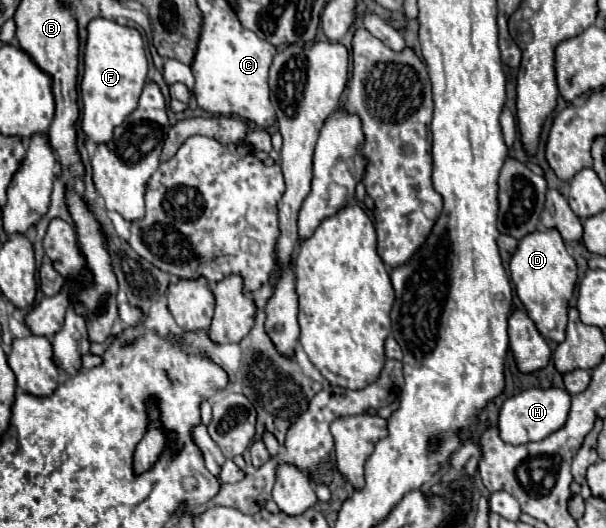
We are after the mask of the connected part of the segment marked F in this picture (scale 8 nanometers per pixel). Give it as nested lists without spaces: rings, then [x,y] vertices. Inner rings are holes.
[[[93,19],[87,25],[85,45],[85,71],[81,81],[83,97],[83,131],[91,143],[107,143],[113,137],[113,129],[137,107],[145,79],[147,57],[143,37],[135,27],[119,25],[109,19]]]

